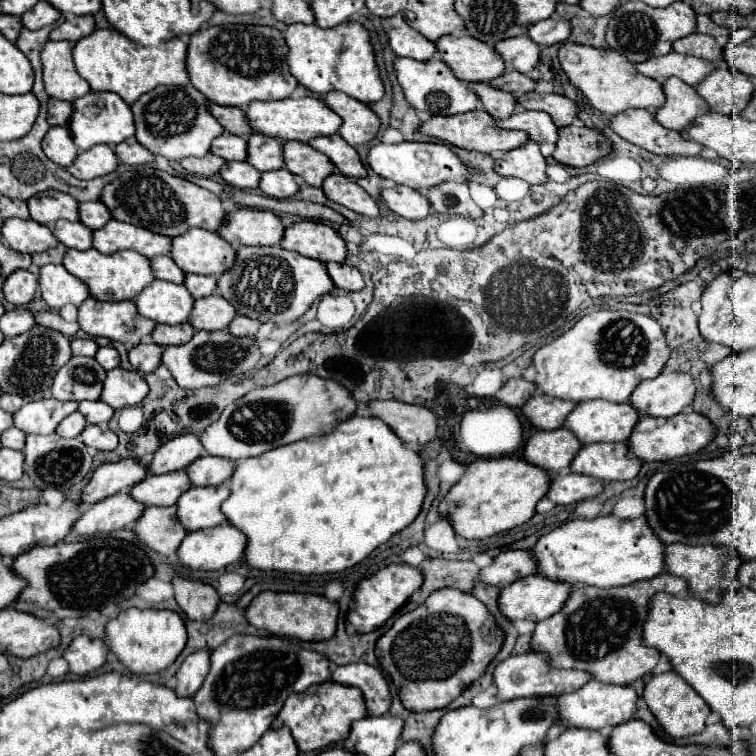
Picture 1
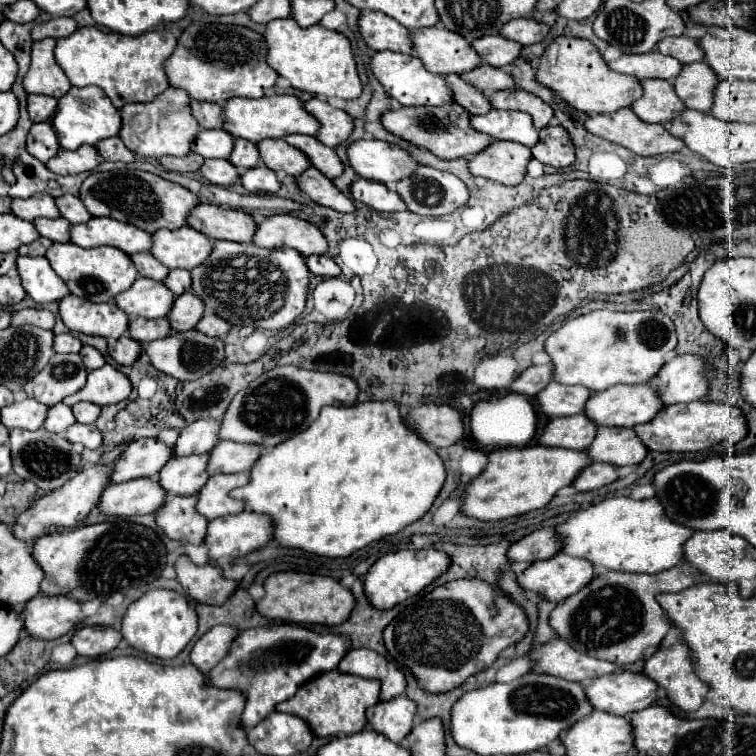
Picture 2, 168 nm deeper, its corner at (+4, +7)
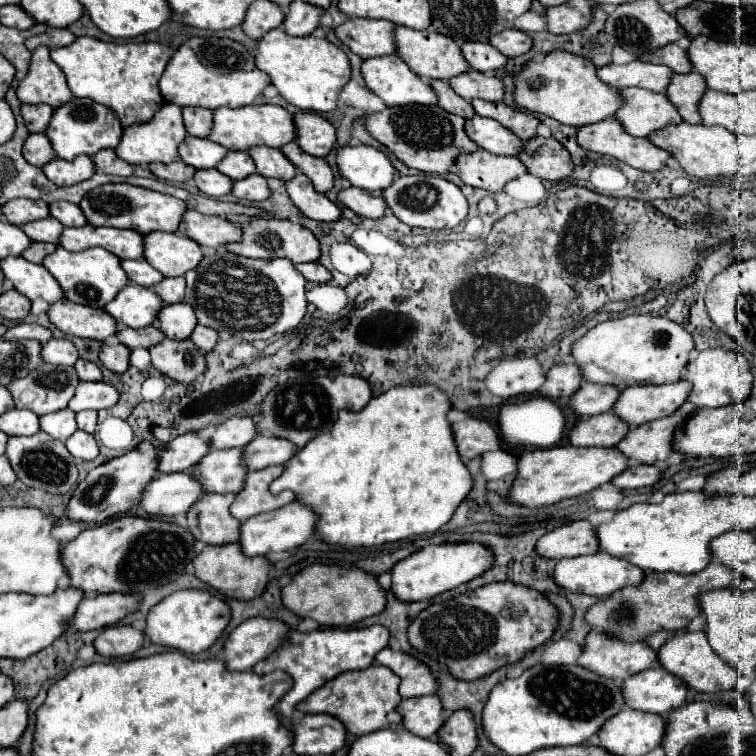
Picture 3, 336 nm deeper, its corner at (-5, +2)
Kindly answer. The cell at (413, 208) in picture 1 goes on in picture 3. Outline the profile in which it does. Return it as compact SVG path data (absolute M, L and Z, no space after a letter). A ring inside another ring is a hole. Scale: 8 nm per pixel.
M356 187L342 189L338 193L338 201L344 207L352 209L360 217L380 219L380 217L384 217L384 211L386 211L386 205L384 205L384 199L382 199L380 193L362 191L362 189L356 189Z

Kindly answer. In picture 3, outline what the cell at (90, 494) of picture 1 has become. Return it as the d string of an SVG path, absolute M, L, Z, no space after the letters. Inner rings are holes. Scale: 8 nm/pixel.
M184 433L172 439L160 453L160 473L190 471L210 451L210 441L198 433Z

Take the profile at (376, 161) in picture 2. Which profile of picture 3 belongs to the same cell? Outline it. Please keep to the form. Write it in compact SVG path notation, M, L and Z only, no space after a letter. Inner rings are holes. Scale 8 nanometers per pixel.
M370 145L340 147L336 153L336 165L344 179L366 191L384 191L398 175L390 159Z

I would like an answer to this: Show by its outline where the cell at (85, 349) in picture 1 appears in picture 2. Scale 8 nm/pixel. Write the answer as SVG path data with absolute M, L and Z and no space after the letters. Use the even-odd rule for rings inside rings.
M57 334L55 336L55 352L79 352L83 348L81 340L73 334Z

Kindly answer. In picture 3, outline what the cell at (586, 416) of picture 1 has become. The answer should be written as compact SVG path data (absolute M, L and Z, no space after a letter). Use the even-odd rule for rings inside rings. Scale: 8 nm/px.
M686 379L666 385L632 385L624 389L614 405L614 413L632 427L644 421L672 415L688 399L692 385Z

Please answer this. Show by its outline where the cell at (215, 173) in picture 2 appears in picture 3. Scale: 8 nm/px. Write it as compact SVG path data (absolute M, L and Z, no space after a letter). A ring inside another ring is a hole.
M196 169L194 183L200 189L200 193L204 193L206 197L212 197L212 199L218 199L232 191L232 179L224 177L216 169Z

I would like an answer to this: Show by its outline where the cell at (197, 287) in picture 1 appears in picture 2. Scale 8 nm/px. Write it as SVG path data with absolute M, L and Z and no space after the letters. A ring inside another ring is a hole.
M171 270L167 280L165 280L167 288L171 288L171 292L175 292L175 296L191 290L191 272L189 270Z

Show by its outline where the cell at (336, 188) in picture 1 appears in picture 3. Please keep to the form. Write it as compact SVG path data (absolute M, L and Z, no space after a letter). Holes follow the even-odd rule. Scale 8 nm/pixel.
M296 173L294 179L290 179L286 183L286 191L288 191L288 197L292 199L292 203L296 205L296 209L302 215L306 215L308 219L330 223L330 221L338 221L342 217L338 203L332 203L332 201L328 201L326 195L316 193L312 189L312 183L302 173Z

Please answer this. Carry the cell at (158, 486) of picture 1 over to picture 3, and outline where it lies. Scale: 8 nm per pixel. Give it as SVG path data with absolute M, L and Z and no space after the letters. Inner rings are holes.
M212 449L192 475L202 483L206 493L238 493L244 489L248 475L244 463L244 451L234 449Z

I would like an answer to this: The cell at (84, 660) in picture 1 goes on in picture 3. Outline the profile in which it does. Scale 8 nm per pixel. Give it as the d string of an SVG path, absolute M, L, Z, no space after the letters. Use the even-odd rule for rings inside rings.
M132 625L106 627L94 641L94 647L104 657L128 657L136 653L144 643L144 631Z

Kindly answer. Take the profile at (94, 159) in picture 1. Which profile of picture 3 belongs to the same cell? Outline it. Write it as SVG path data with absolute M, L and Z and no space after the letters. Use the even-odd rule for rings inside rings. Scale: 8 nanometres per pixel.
M76 157L74 161L64 161L64 159L52 159L42 167L44 175L54 183L54 185L76 185L86 181L88 177L94 175L92 169L92 159L90 157Z

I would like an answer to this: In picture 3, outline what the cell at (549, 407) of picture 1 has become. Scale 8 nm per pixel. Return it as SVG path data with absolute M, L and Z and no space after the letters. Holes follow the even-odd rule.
M582 383L582 387L570 397L570 409L574 409L574 413L584 419L610 411L618 397L620 389L614 385Z

